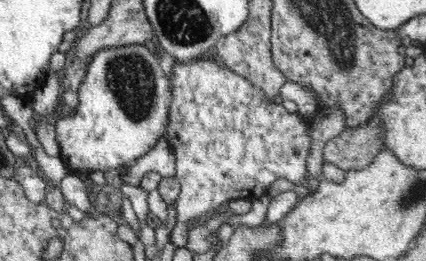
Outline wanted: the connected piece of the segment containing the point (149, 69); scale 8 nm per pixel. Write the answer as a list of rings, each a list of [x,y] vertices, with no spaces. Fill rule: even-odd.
[[[123,48],[113,52],[101,52],[89,66],[89,72],[85,76],[85,82],[81,84],[79,98],[81,98],[81,110],[73,118],[59,120],[53,116],[55,130],[57,130],[57,142],[61,146],[61,160],[73,170],[73,172],[93,172],[101,170],[105,172],[123,172],[123,168],[133,166],[143,156],[147,156],[159,140],[167,140],[169,130],[169,112],[173,102],[173,88],[169,88],[171,80],[159,66],[159,58],[153,56],[147,48]]]

